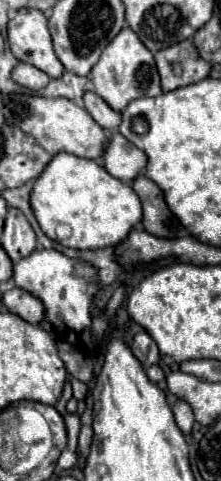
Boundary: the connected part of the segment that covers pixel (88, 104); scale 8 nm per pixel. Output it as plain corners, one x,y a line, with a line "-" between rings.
86,91
84,93
84,107
86,111
94,117
94,121
104,127
104,129
116,129
122,121
122,115
118,111
114,111
102,97
98,97
96,93

